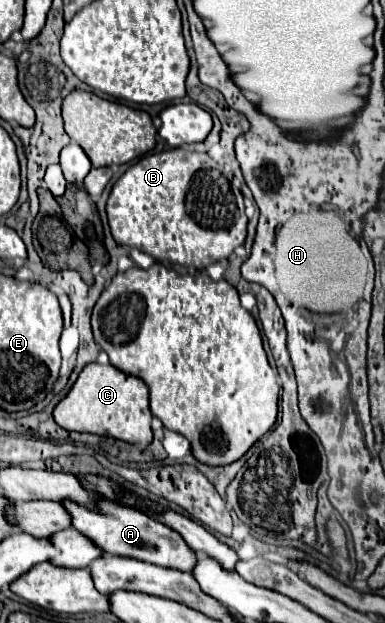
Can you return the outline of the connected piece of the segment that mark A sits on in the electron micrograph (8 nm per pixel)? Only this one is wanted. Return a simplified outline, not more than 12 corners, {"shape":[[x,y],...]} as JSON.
{"shape":[[113,501],[61,505],[103,553],[191,571],[177,531]]}

